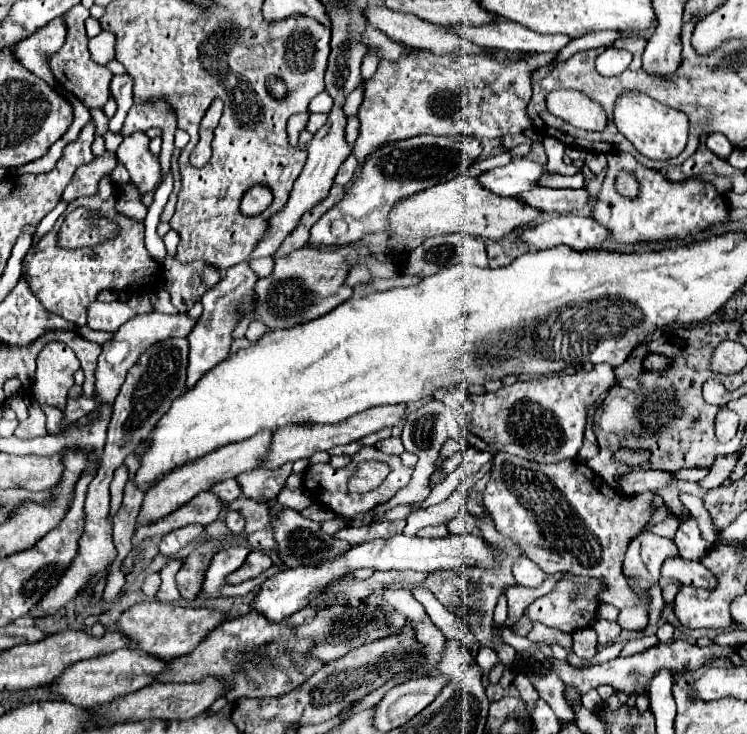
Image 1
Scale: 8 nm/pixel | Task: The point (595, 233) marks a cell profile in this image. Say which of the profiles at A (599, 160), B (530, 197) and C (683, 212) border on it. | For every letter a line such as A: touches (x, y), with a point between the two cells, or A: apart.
A: apart
B: touches (558, 214)
C: touches (601, 225)

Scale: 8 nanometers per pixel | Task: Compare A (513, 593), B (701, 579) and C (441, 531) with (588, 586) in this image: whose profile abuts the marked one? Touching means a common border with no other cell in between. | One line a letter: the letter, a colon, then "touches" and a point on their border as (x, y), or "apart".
A: touches (544, 595)
B: apart
C: apart

